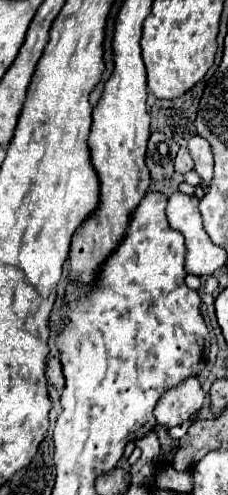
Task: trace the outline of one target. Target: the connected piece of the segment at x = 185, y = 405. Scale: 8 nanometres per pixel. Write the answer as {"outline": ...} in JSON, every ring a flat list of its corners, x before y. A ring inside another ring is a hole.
{"outline":[[197,376,185,380,185,384,179,384,177,388,171,388,161,400,157,402,153,416,159,426,173,428,189,420,203,404,205,392,201,390,201,384]]}

